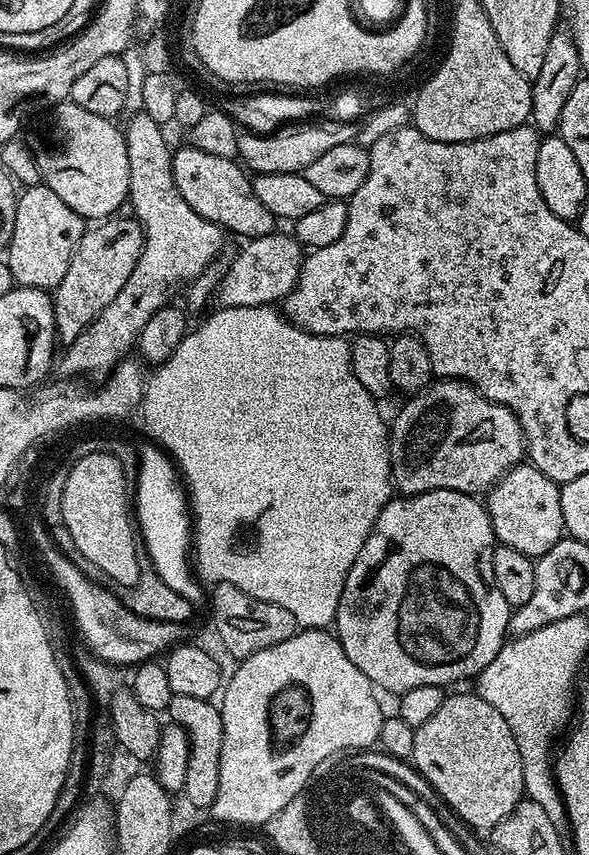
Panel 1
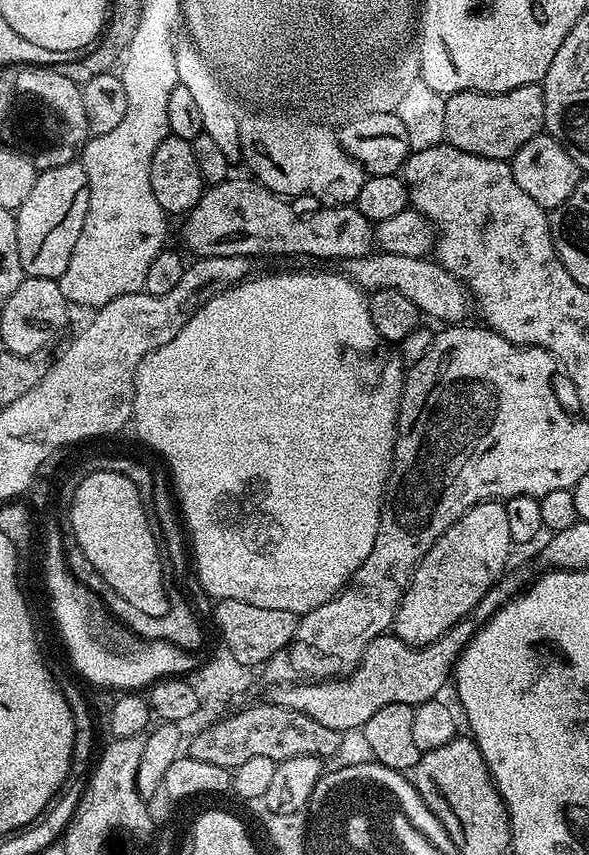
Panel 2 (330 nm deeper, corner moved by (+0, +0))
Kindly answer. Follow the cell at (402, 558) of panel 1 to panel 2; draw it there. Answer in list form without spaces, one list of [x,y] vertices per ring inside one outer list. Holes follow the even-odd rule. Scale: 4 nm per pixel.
[[[487,500],[481,504],[476,504],[466,514],[462,514],[449,526],[442,535],[430,546],[430,550],[420,559],[419,566],[412,571],[412,576],[404,590],[404,596],[400,599],[400,605],[396,611],[396,616],[392,620],[391,631],[402,642],[421,648],[424,644],[432,644],[454,622],[458,622],[490,590],[496,585],[497,580],[505,575],[508,564],[508,551],[513,551],[514,545],[510,538],[510,525],[506,518],[506,510],[503,503],[498,500]]]

